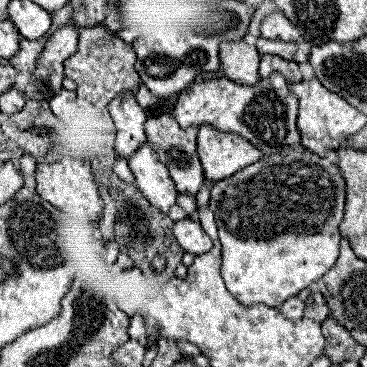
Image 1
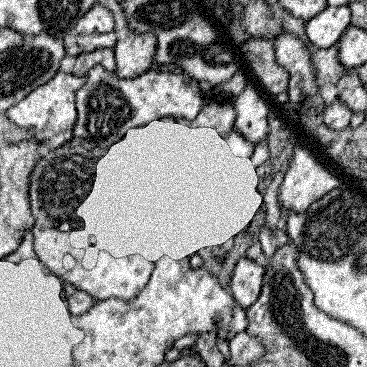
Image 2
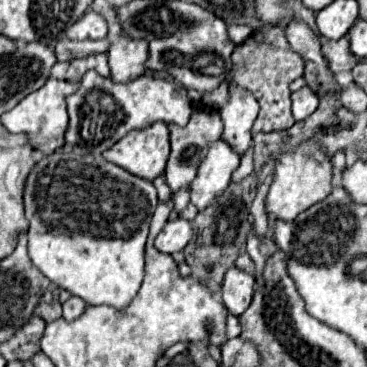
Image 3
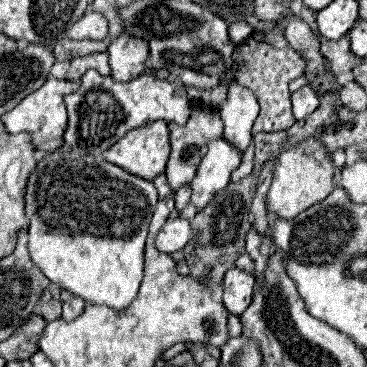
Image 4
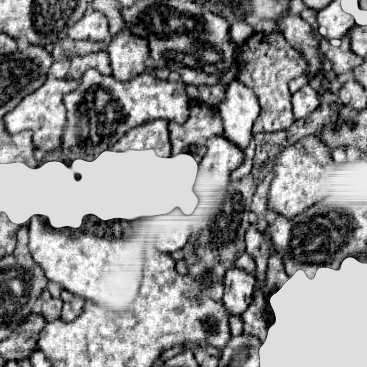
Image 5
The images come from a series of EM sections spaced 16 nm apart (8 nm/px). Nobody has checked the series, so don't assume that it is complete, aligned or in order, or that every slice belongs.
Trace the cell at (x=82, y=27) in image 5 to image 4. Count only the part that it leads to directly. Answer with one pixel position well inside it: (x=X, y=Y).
(x=94, y=26)

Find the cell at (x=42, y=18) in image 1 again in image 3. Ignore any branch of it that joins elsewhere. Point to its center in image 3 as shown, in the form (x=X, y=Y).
(x=334, y=22)

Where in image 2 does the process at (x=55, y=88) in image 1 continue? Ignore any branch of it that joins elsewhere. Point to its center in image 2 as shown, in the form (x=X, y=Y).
(x=302, y=91)

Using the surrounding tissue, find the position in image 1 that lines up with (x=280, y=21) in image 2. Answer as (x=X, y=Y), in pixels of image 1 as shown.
(x=74, y=11)

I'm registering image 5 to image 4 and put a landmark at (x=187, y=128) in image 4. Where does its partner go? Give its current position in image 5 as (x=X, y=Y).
(x=187, y=128)

